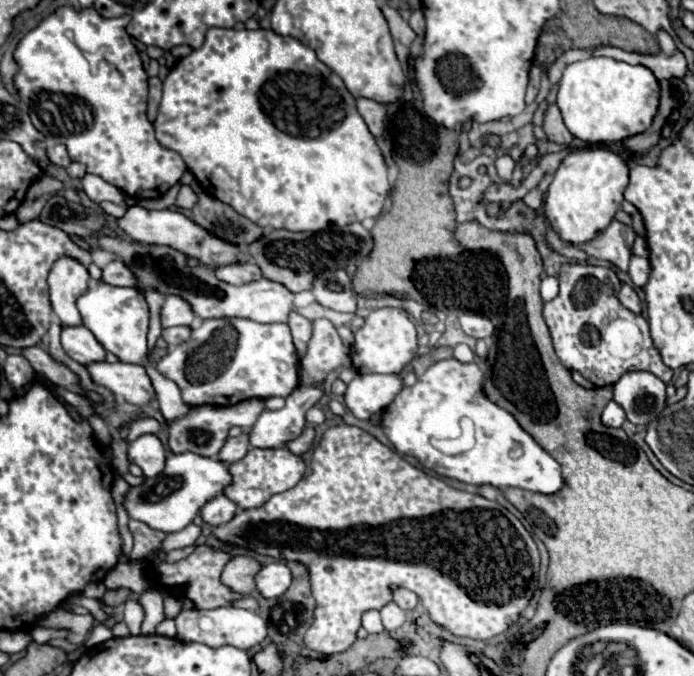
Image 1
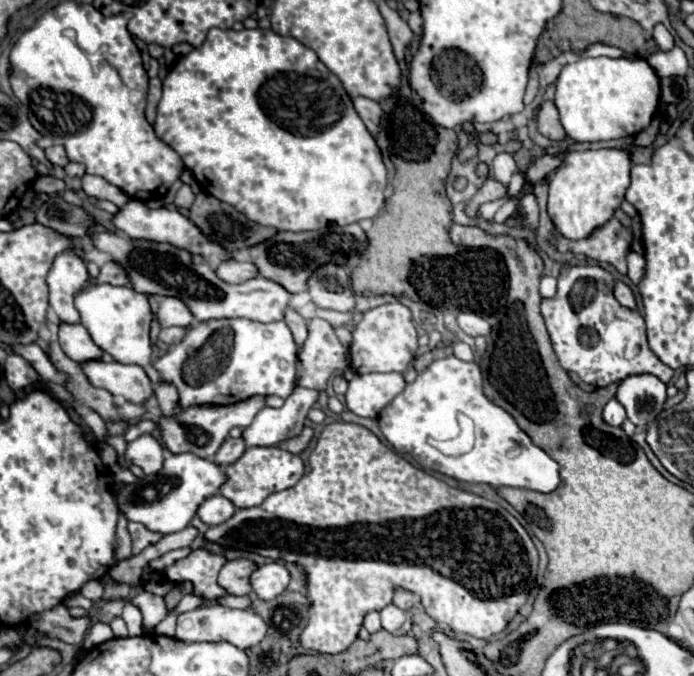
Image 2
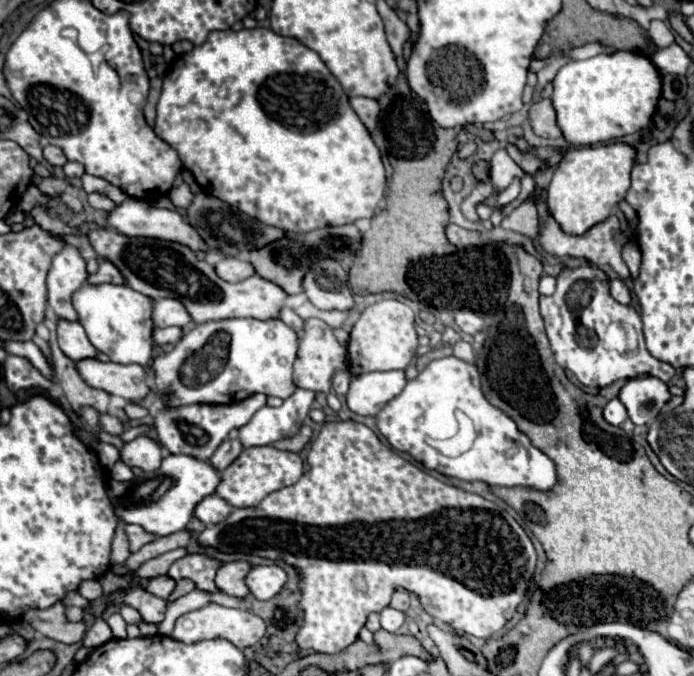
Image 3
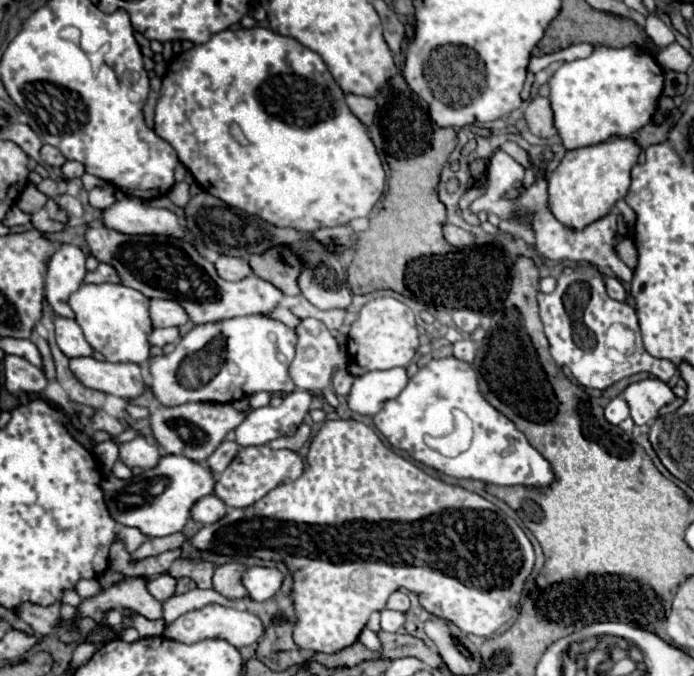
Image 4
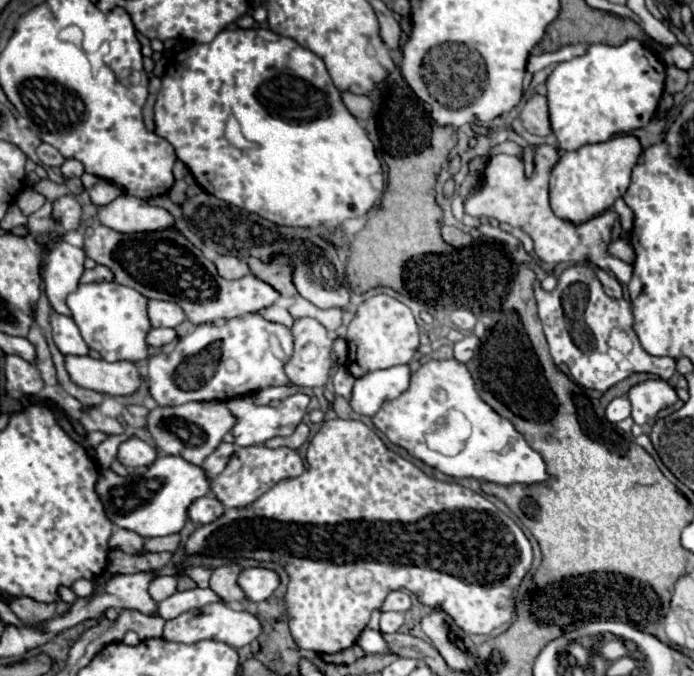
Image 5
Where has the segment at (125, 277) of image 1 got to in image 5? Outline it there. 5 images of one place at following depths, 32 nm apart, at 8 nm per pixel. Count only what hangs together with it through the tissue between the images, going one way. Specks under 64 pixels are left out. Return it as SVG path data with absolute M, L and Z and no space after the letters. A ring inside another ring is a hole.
M96 266L84 272L82 282L114 282L114 272L108 266Z

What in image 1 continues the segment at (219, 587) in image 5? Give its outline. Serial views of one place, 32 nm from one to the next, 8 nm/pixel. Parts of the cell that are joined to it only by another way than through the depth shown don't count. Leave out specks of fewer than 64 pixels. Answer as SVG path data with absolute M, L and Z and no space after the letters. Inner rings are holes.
M236 556L232 558L224 572L222 572L222 582L232 588L234 592L240 592L240 594L252 594L256 590L256 574L260 572L262 564L252 558L252 556Z

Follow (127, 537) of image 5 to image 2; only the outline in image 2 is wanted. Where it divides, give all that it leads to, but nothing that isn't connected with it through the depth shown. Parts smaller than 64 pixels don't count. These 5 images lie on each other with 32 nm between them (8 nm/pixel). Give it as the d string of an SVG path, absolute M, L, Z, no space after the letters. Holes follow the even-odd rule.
M130 522L130 524L128 524L128 532L130 532L130 536L132 536L132 554L134 554L134 556L140 554L144 548L156 544L156 542L162 538L162 534L152 532L152 530L148 530L144 524L138 524L138 522Z

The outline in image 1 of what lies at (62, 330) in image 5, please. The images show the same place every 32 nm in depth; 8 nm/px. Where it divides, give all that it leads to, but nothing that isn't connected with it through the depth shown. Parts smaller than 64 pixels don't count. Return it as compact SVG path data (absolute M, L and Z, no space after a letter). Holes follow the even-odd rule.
M86 326L62 328L62 346L72 360L84 366L106 360L106 348L92 336Z

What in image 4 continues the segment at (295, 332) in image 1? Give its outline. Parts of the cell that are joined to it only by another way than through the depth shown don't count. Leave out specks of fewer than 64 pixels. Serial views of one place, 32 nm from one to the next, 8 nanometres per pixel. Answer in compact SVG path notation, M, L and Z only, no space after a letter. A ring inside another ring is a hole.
M276 308L276 312L272 312L272 316L270 318L276 318L276 320L280 320L280 322L284 322L286 326L290 326L290 328L296 328L302 320L298 318L298 316L294 316L288 308Z

